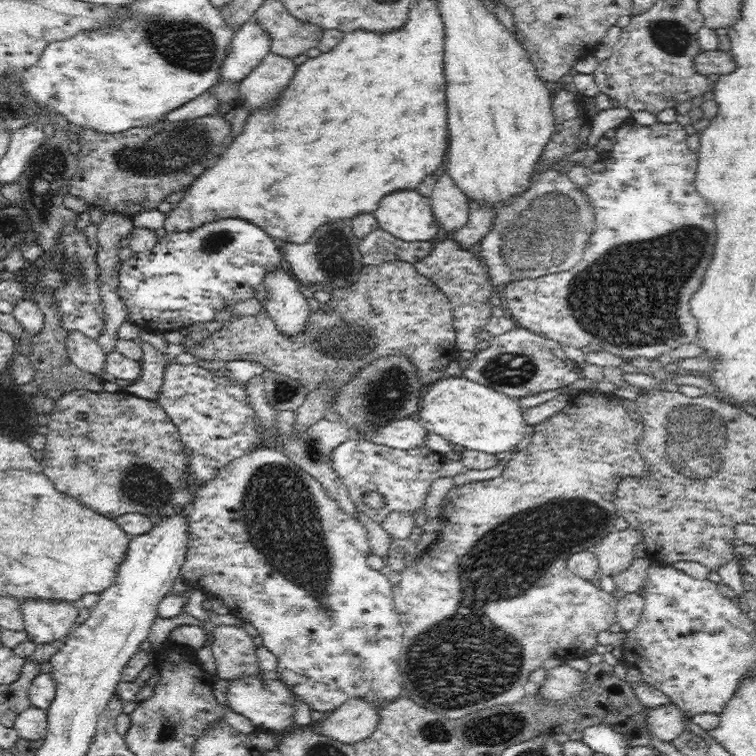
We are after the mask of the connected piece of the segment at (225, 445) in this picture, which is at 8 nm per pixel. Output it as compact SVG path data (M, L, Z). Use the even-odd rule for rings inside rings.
M196 362L168 363L156 400L176 425L181 444L192 450L192 454L188 455L190 476L184 477L186 482L192 482L192 488L212 481L224 466L236 461L261 441L256 428L262 425L262 421L248 401L246 385L240 385L228 379L228 376L216 376L215 370L216 365L206 369Z

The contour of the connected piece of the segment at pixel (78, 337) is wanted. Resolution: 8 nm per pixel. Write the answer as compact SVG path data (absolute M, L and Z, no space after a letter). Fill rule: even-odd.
M78 330L69 331L66 348L72 362L80 370L92 374L100 374L105 370L107 354L96 339L92 340Z

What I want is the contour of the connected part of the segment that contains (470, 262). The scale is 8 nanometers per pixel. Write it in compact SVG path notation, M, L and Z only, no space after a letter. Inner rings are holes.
M454 239L438 241L430 254L416 262L415 269L429 278L445 294L452 307L455 345L457 350L474 350L478 340L478 330L486 328L486 322L492 316L490 298L497 295L492 287L488 266L482 266L480 260L470 250L465 249Z

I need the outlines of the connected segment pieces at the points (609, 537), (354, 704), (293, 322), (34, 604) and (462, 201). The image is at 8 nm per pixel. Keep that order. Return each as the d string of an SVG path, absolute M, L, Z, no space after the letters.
M636 528L606 534L594 547L600 574L614 576L625 571L636 557L636 548L640 543L643 543L643 533Z
M352 698L333 710L330 716L318 721L314 731L354 746L372 734L378 721L379 708L363 698Z
M284 269L266 274L263 285L266 285L270 291L263 309L276 323L276 328L286 338L302 334L312 314L308 307L308 298L301 293L304 286L291 274L284 272Z
M25 601L21 605L25 632L35 644L67 636L78 618L79 605L58 601Z
M448 174L440 176L431 194L431 207L435 220L444 230L455 232L469 219L469 204L466 193L456 185Z

